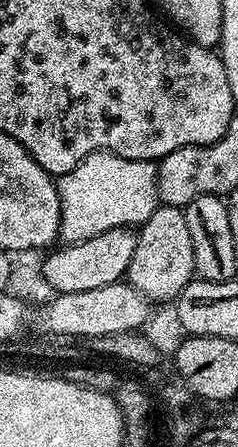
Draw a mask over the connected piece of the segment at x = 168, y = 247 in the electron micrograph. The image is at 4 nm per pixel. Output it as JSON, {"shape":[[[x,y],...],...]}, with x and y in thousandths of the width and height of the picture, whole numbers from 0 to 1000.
{"shape":[[[676,456],[571,521],[563,579],[546,579],[529,613],[534,635],[559,638],[626,676],[723,678],[811,626],[819,611],[815,544],[803,541],[777,470],[735,459]]]}

